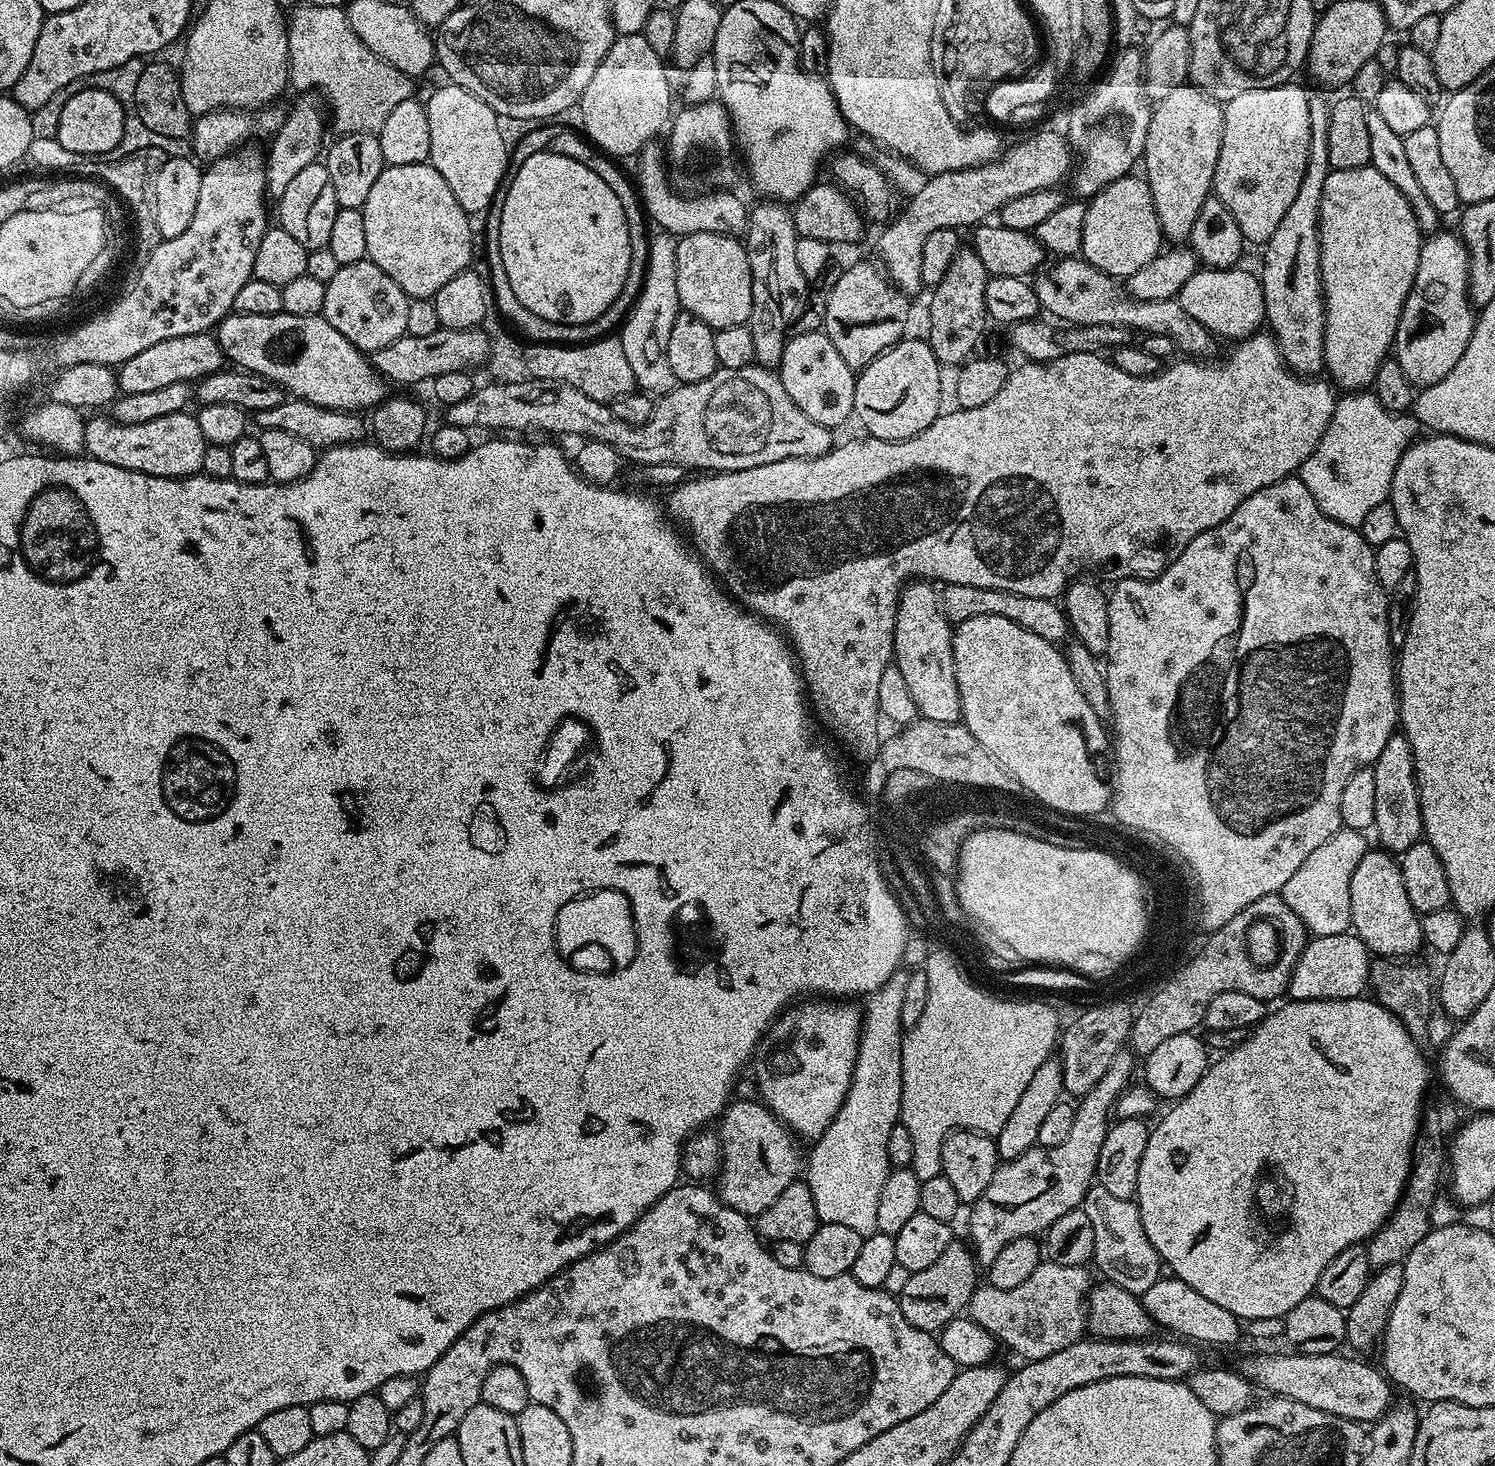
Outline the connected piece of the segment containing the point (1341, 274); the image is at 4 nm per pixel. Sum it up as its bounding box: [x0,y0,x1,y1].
[1320,166,1422,389]

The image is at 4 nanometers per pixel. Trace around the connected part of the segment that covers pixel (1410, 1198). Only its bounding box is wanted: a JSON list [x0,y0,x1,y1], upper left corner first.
[1366,1106,1447,1270]

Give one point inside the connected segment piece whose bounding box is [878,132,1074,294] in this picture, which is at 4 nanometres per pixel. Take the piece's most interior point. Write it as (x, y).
(949, 199)

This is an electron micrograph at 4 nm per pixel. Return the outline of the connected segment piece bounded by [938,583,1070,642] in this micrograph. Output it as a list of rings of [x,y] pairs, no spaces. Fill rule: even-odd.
[[[945,583],[938,599],[944,616],[953,625],[966,622],[966,618],[978,618],[979,616],[997,616],[998,618],[1010,618],[1014,626],[1022,626],[1022,630],[1030,630],[1030,634],[1038,634],[1038,638],[1046,638],[1053,642],[1067,641],[1070,636],[1068,615],[1056,600],[1046,598],[1030,598],[1030,594],[1010,594],[1002,590],[990,590],[978,586],[958,586]]]

